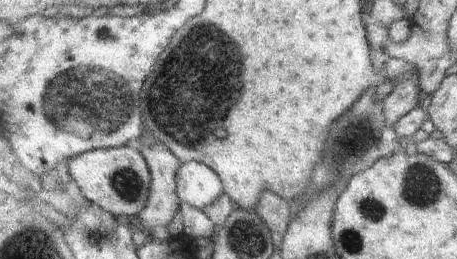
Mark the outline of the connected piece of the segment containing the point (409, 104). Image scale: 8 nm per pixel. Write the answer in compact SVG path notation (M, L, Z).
M386 58L388 79L396 81L396 89L384 102L388 128L396 128L398 121L414 111L424 95L421 85L420 69L410 61L400 58Z

